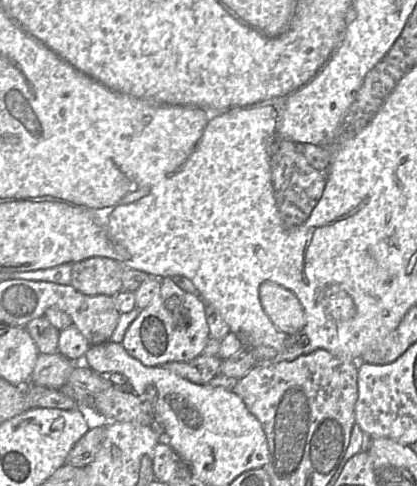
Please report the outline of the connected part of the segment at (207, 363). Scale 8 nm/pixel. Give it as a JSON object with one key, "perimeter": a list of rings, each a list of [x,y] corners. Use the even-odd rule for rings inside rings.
{"perimeter":[[[199,355],[189,361],[166,363],[163,367],[191,382],[206,384],[220,373],[221,363],[217,355]]]}

